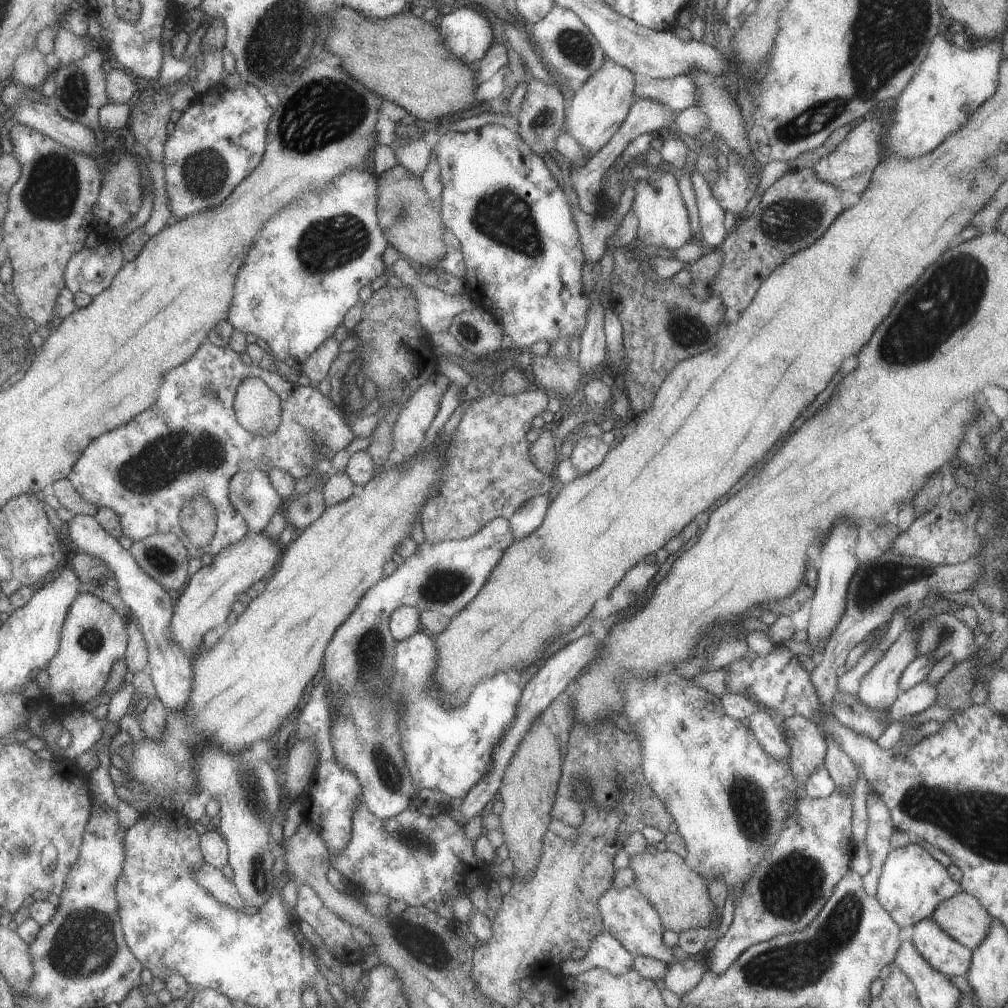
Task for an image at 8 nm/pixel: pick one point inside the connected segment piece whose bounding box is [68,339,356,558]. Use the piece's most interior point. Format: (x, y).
(191, 441)

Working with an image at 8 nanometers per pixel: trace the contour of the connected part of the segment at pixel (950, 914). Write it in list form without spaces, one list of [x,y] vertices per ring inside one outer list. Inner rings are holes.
[[[965,891],[943,899],[931,914],[951,938],[972,951],[986,937],[992,916]]]

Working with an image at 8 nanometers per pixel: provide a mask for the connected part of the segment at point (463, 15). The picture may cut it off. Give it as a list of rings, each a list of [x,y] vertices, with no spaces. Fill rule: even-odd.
[[[473,6],[442,13],[439,28],[452,53],[471,64],[486,57],[496,38],[493,21]]]

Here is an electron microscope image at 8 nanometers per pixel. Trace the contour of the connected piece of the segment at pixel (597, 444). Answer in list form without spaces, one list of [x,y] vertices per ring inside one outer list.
[[[583,437],[575,444],[570,455],[570,461],[578,476],[585,476],[591,470],[598,469],[602,465],[611,446],[602,442],[597,437]]]

